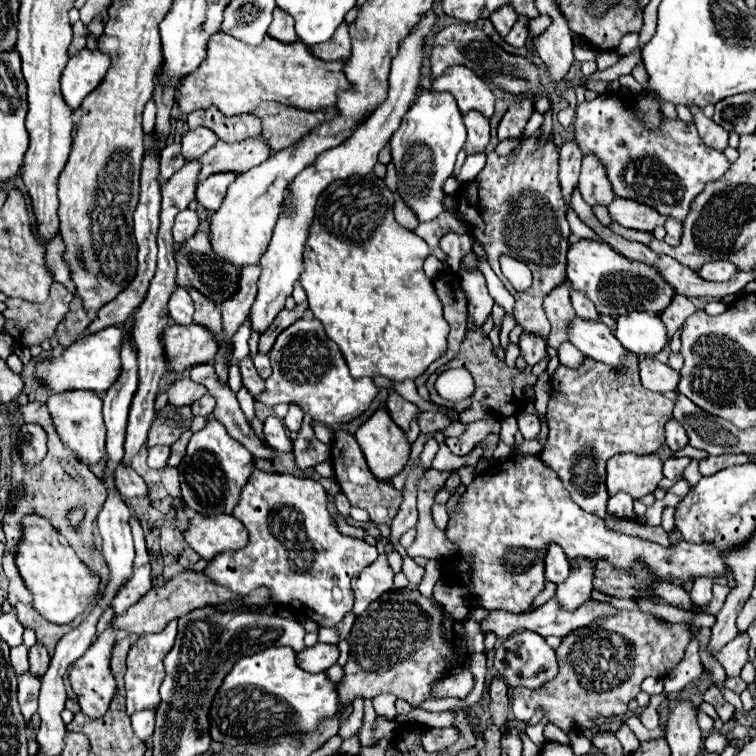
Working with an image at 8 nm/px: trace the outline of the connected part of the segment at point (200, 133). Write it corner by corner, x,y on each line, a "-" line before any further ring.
208,128
188,130
182,136
182,156
186,160
198,160
198,156
206,154
216,142
218,142
218,136

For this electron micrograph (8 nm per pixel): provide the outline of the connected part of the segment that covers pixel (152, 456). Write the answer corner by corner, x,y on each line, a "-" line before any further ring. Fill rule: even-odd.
152,446
148,448
148,466
150,468
164,468
166,462
168,462
168,454
170,454
170,448
168,446

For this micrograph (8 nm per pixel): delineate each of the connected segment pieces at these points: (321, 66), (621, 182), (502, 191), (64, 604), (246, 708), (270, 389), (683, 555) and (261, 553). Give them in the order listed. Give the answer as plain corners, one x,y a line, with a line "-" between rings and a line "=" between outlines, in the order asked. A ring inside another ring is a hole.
346,22
326,44
316,44
314,48
302,44
300,40
292,44
278,42
272,36
266,36
262,44
252,46
224,32
216,32
210,38
206,60
190,76
186,76
186,80
182,80
182,86
178,90
180,96
176,102
186,114
200,108
216,106
226,116
234,116
252,112
260,102
266,100
276,100
316,112
328,106
336,106
338,92
352,88
352,84
344,76
346,60
340,60
348,58
350,52
352,48
=
600,94
592,102
578,104
574,138
580,144
584,154
588,152
598,154
598,158
606,166
606,172
616,196
642,202
650,208
656,208
660,214
684,224
690,210
690,202
696,198
696,194
700,194
706,184
720,180
730,168
730,164
722,152
714,152
712,148
702,144
702,138
698,136
698,130
694,124
686,124
678,118
676,120
666,118
660,130
646,130
634,116
634,102
636,102
634,96
=
538,132
522,144
522,150
512,156
488,154
484,170
474,182
460,186
456,192
458,208
472,234
484,244
488,252
488,264
504,282
508,292
516,298
514,318
526,334
550,336
550,322
546,320
542,300
560,284
566,282
566,252
570,226
566,222
564,196
558,184
558,148
552,138
544,148
536,146
-
508,252
512,258
524,262
534,276
532,286
526,292
516,292
504,278
500,267
500,256
=
28,516
22,542
16,552
16,566
20,570
22,580
34,594
32,606
42,614
48,622
54,624
70,624
76,616
84,614
96,600
96,592
100,586
100,578
92,572
70,548
68,542
60,540
58,530
40,516
=
266,648
234,664
210,712
210,736
226,746
254,744
270,736
316,732
324,718
338,712
338,690
326,672
306,672
296,662
292,648
=
300,318
282,330
272,346
272,356
288,356
288,360
274,360
274,372
266,380
266,392
258,396
258,400
268,406
284,402
296,404
304,414
312,416
314,422
336,426
360,416
376,396
378,388
370,378
350,376
340,348
326,336
322,322
316,318
=
514,452
512,458
498,462
498,464
492,464
488,470
480,472
474,478
474,482
466,488
460,512
450,514
446,534
452,542
456,542
460,546
460,554
466,554
466,552
474,554
474,568
472,568
472,572
460,574
458,568
456,568
456,556
444,558
442,564
440,564
442,578
448,580
448,582
454,582
454,584
462,584
464,592
468,596
478,598
480,606
484,606
488,610
508,610
508,612
514,612
514,614
530,610
532,600
538,596
538,592
542,592
544,582
546,582
542,558
544,558
546,544
550,544
550,542
558,542
566,550
566,556
570,560
576,558
576,556
586,556
590,560
606,560
614,568
626,570
626,572
632,570
634,564
640,564
642,568
648,568
648,572
656,580
680,580
682,586
686,582
694,582
700,576
714,580
714,578
728,572
728,566
724,564
722,556
718,556
718,552
714,552
714,548
710,548
710,544
700,546
700,544
690,544
686,540
680,540
680,542
674,542
666,548
666,546
660,546
656,542
640,540
636,536
628,536
624,532
608,528
604,518
598,518
596,514
584,512
570,498
570,492
564,488
558,474
534,454
=
254,466
234,506
234,516
246,526
250,540
246,548
214,556
202,574
240,598
266,586
274,604
290,606
302,618
334,628
352,610
352,576
372,564
378,550
364,540
344,536
334,524
326,502
326,490
318,480
278,472
268,474

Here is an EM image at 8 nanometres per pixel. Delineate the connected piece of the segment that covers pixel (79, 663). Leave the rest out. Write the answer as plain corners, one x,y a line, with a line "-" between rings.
108,624
108,628
94,640
94,644
72,666
72,672
70,672
72,690
76,692
76,698
78,698
80,706
82,706
82,712
88,714
90,718
102,718
108,712
112,698
116,696
118,684
116,684
114,674
110,670
110,654
112,654
114,642
120,636
124,636
124,632
118,630
114,624

